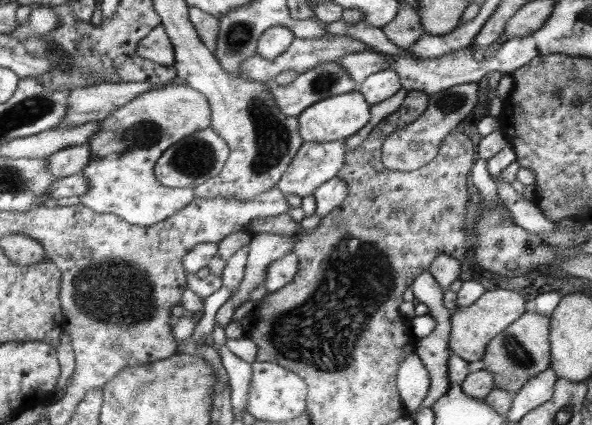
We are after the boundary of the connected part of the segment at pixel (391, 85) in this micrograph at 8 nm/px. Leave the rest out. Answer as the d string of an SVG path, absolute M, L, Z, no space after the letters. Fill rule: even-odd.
M386 68L369 75L358 87L368 105L374 105L392 97L402 89L400 77L395 71Z

